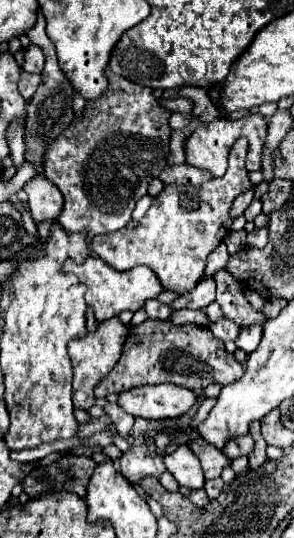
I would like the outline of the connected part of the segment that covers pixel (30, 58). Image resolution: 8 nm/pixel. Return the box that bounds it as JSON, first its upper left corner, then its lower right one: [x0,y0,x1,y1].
[24,43,44,73]

